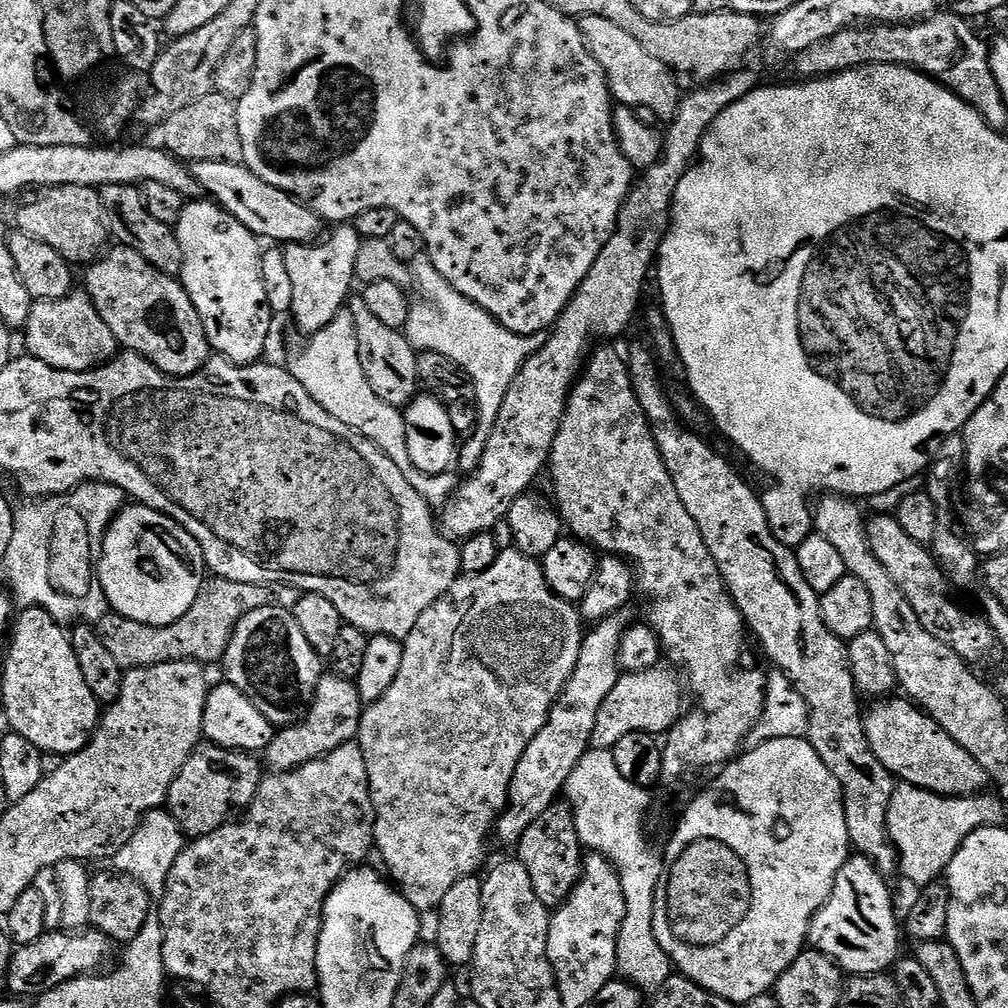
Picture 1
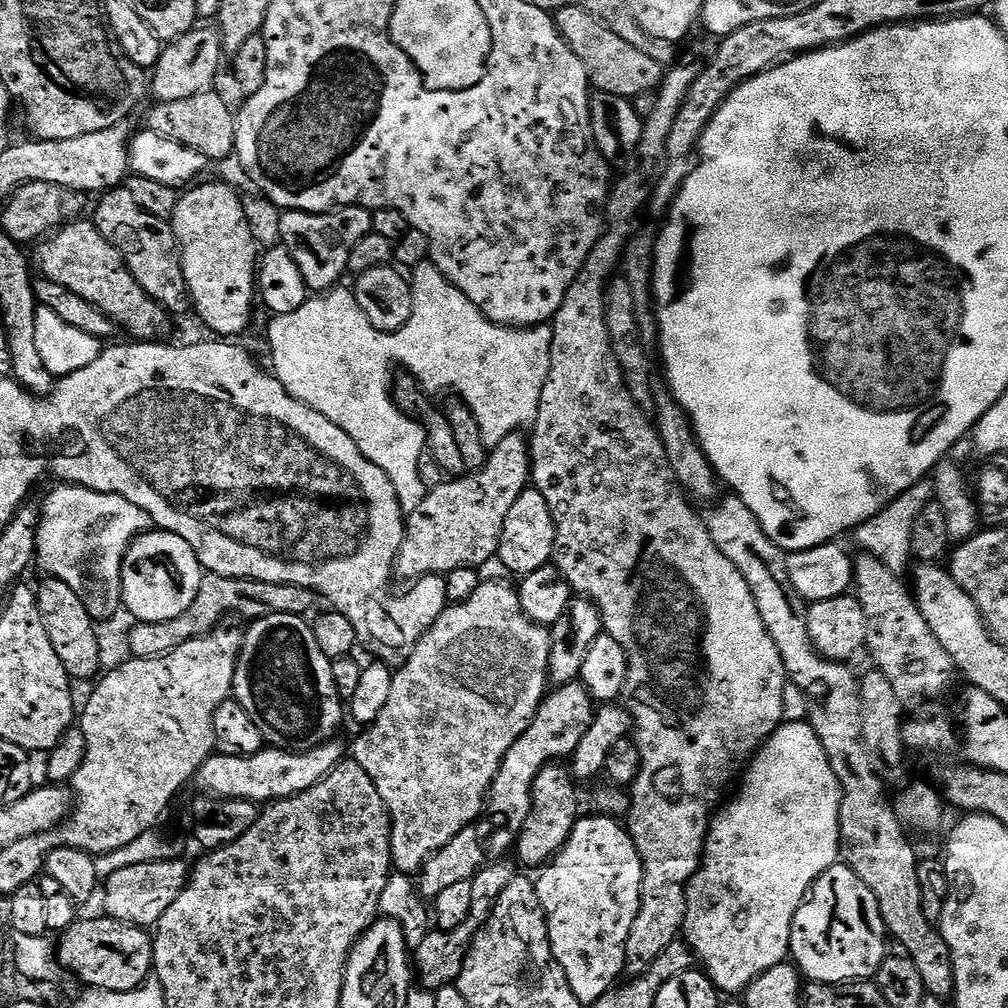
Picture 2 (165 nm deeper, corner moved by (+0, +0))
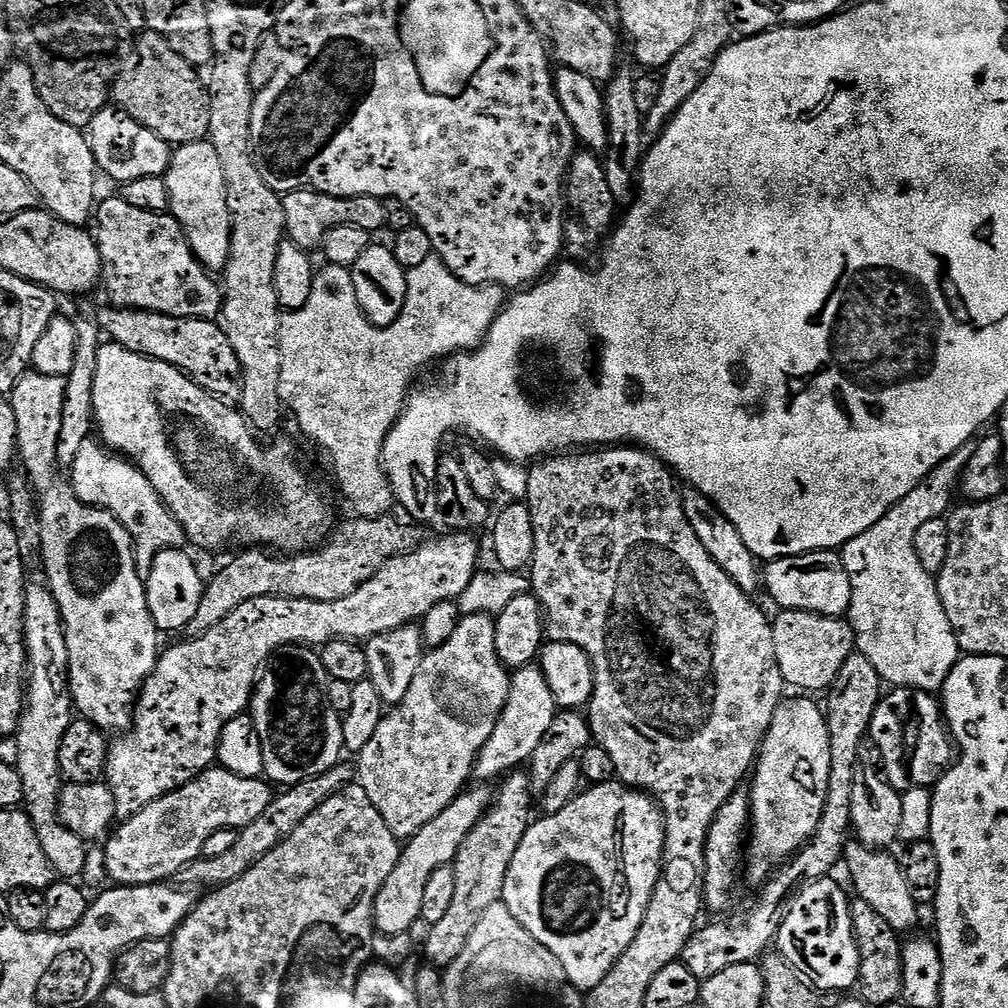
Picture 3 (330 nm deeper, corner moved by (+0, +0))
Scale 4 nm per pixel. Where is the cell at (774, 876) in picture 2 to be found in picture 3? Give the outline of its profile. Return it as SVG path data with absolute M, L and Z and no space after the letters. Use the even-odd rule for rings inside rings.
M796 694L791 698L781 700L778 710L774 710L774 718L770 722L767 732L764 734L764 742L760 746L760 755L754 765L754 775L752 780L752 792L750 791L750 839L746 844L746 872L748 868L748 876L752 880L760 880L764 882L769 879L770 873L774 866L779 866L785 860L796 855L805 844L811 840L814 833L818 830L818 822L822 822L822 810L826 802L826 794L828 793L828 783L830 782L830 738L828 737L828 722L825 713L815 704L815 699L809 698L804 694Z

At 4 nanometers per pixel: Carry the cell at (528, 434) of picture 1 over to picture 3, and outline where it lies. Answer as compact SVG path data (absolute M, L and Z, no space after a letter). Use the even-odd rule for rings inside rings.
M448 532L440 534L435 538L429 538L424 543L419 544L412 552L405 552L403 556L395 556L390 558L383 566L374 574L374 578L370 578L366 583L354 590L354 594L350 594L346 598L338 598L334 602L314 602L313 600L291 600L290 598L282 598L281 596L263 596L262 598L250 598L250 602L242 602L242 606L238 606L232 612L228 612L224 618L215 622L209 623L205 630L204 636L196 636L193 640L184 640L181 644L176 644L173 648L168 648L159 653L156 665L152 668L143 684L138 689L138 699L135 701L134 707L130 712L130 727L116 741L112 740L108 745L108 758L104 765L102 773L103 779L108 785L109 791L114 794L116 799L116 811L121 817L127 818L132 813L137 812L139 808L144 808L152 800L162 798L166 793L172 792L175 788L179 788L182 784L188 784L195 776L200 775L206 768L213 767L216 760L216 743L220 737L220 731L224 728L225 720L233 720L235 716L241 715L245 711L248 704L248 699L251 697L252 685L258 678L258 673L261 671L265 660L277 648L286 648L289 646L319 646L330 640L351 640L353 642L366 642L372 636L381 636L387 632L393 632L399 628L407 627L413 622L419 621L427 614L434 606L438 606L438 602L446 602L447 600L456 600L458 596L466 590L471 580L476 576L478 565L476 559L480 556L480 548L476 545L476 536L470 532Z

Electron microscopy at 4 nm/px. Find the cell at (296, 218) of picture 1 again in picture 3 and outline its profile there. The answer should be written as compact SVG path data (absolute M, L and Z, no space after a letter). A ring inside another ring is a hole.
M106 106L86 126L88 145L96 159L96 167L117 185L134 182L138 178L163 176L168 171L173 149L165 140L158 139L146 126L134 122L115 107Z

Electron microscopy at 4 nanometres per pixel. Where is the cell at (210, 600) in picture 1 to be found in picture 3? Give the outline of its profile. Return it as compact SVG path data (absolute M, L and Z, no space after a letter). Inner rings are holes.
M392 514L356 516L351 519L344 520L341 524L339 521L327 541L311 552L279 556L256 546L241 551L244 552L241 556L234 557L212 581L207 581L196 620L221 620L228 612L242 606L242 602L250 602L250 598L263 596L314 602L334 602L338 598L346 598L367 580L374 578L374 574L387 560L412 552L430 536L430 532L416 524L399 524Z

